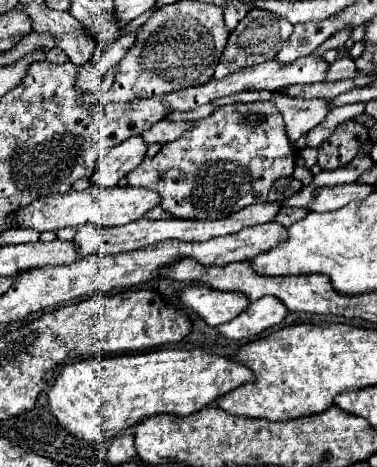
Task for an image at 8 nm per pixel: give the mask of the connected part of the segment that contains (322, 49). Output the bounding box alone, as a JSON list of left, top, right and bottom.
[312,29,350,57]

